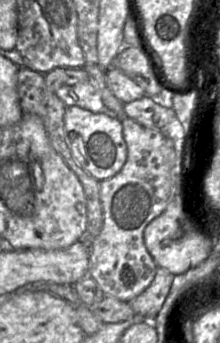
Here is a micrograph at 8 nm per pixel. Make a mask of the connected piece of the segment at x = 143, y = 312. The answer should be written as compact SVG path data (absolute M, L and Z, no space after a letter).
M158 267L152 283L138 296L128 302L137 317L154 320L171 288L174 275Z

